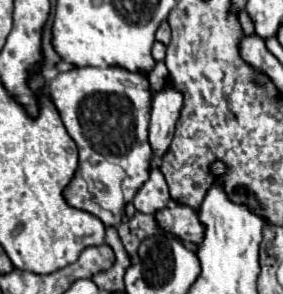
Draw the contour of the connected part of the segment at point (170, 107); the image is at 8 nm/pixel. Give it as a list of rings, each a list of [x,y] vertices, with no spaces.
[[[168,83],[154,95],[152,117],[150,117],[150,145],[154,147],[156,157],[162,157],[168,151],[182,105],[184,95],[172,83]]]

